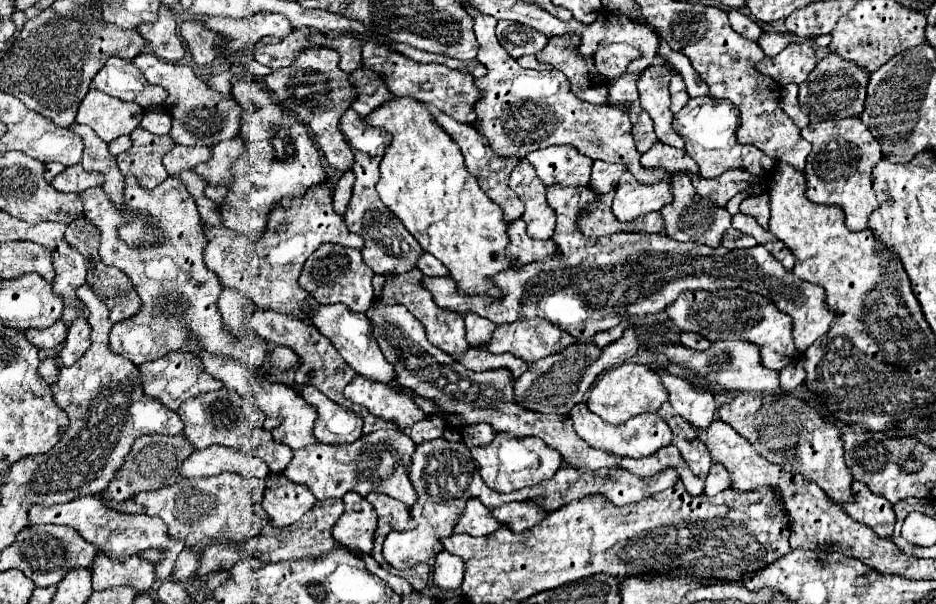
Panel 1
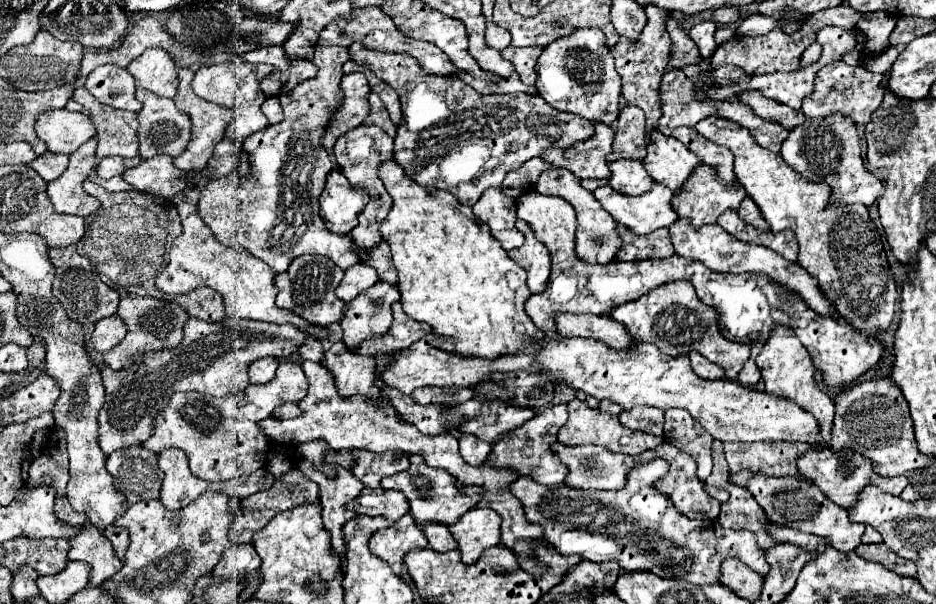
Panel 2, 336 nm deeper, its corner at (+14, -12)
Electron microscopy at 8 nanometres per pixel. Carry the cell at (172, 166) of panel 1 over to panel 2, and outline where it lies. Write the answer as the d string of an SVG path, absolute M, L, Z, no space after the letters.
M167 154L153 156L151 160L143 160L139 166L127 170L123 178L139 192L149 192L153 196L171 198L177 192L181 192L181 178L183 178L183 190L187 186L187 174L175 168L173 158Z

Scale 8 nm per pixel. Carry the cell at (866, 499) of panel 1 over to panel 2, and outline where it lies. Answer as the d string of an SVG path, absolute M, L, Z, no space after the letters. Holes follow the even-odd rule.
M737 474L737 476L731 476L731 482L745 486L755 496L759 506L765 510L767 518L775 524L823 536L829 546L833 546L835 550L841 550L841 552L851 552L861 544L865 524L849 522L847 512L841 506L837 506L835 502L831 502L811 482L803 482L797 478L765 478L759 474ZM801 484L805 484L805 486L801 488Z

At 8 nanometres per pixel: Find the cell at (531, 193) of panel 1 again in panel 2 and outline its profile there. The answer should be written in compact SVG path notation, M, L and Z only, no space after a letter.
M517 220L517 230L525 234L525 244L517 250L511 250L509 256L527 270L527 280L529 280L529 290L533 294L545 290L549 270L551 270L551 254L543 242L539 242L533 234L533 230L523 222Z

